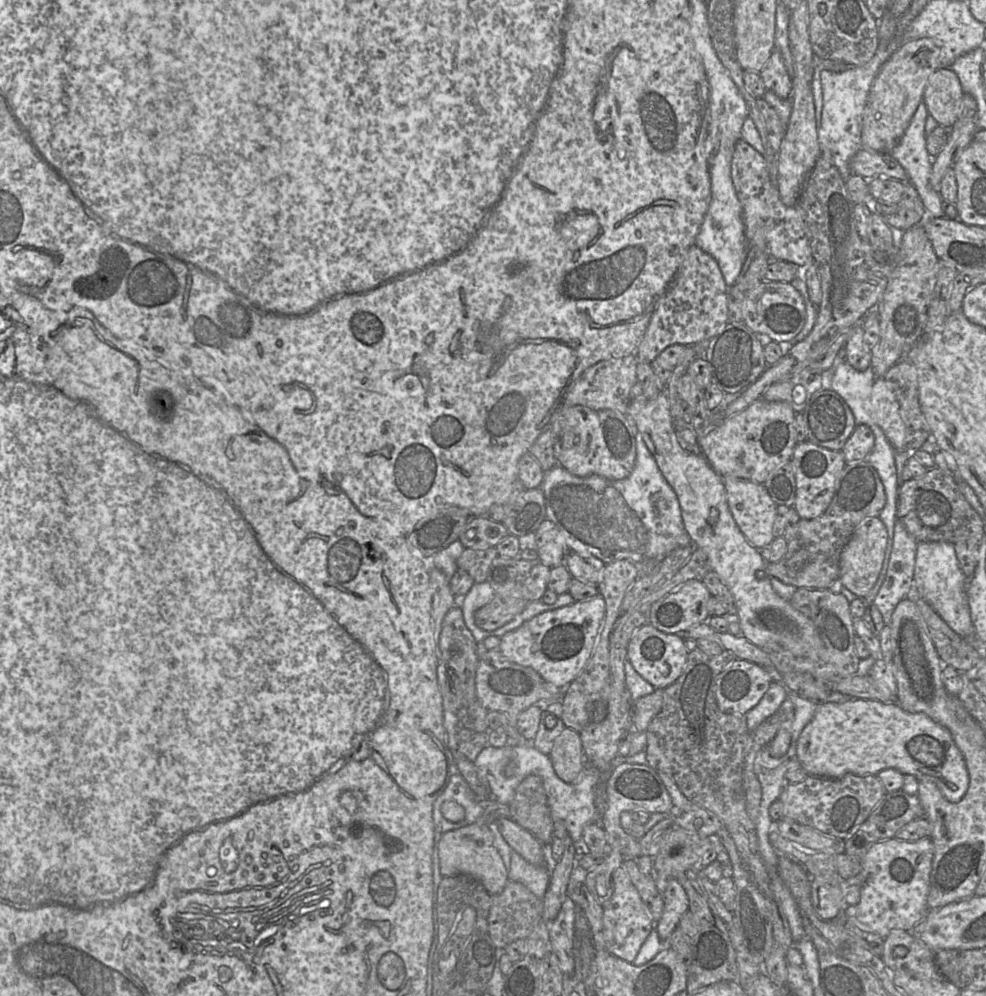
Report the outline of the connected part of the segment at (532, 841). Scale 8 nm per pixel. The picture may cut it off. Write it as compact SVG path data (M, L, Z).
M499 818L496 825L512 850L533 865L543 865L543 845L513 818Z

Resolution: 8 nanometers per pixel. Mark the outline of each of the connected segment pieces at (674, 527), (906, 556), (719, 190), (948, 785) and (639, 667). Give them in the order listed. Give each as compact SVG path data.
M640 432L635 434L636 443L636 461L634 468L630 475L621 480L609 480L598 475L589 475L585 477L580 477L571 474L565 468L560 465L556 465L549 471L544 472L544 478L540 485L540 489L543 491L545 498L545 509L546 509L546 519L554 523L558 531L561 533L564 545L568 551L574 552L581 557L595 557L601 560L605 564L610 564L616 561L629 560L635 564L642 564L645 561L659 562L664 559L667 555L678 548L686 547L691 545L691 539L686 532L681 516L681 509L676 493L673 488L668 484L664 476L662 475L653 455L647 448L643 437Z
M897 519L887 572L873 601L886 624L890 622L897 604L903 599L913 597L917 543Z
M706 37L701 40L698 51L701 51L701 57L696 57L696 60L701 60L701 68L710 89L711 116L706 140L706 158L711 180L711 202L695 244L717 261L725 283L731 287L748 256L742 208L731 178L731 159L736 142L742 138L741 129L748 117L748 110L728 70L717 57L711 39Z
M850 698L845 702L821 702L812 720L804 727L795 743L796 757L808 775L822 778L841 778L847 774L877 775L884 769L895 769L912 775L919 781L930 781L952 803L959 802L969 786L969 775L961 751L950 731L925 713L911 713L896 703Z
M649 624L639 628L627 646L627 661L656 689L665 689L679 678L686 664L687 655L688 649L683 638L676 634L661 632Z

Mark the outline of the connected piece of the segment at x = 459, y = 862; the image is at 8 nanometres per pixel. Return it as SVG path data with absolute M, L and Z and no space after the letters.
M472 824L447 831L438 836L436 851L440 873L444 876L459 874L477 879L490 895L500 893L509 882L508 870L499 851L494 845L494 836L488 825Z

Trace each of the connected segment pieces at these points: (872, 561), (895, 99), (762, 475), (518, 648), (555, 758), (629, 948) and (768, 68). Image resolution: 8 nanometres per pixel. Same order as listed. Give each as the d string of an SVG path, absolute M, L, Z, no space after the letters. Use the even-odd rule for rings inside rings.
M878 517L864 519L855 529L840 556L838 581L842 586L857 597L865 597L878 580L887 545L888 533L884 523Z
M924 37L900 45L882 65L871 85L863 113L863 148L889 152L898 143L922 103L929 77L939 69L939 57L940 48L933 39Z
M757 399L699 438L698 447L709 465L723 479L737 478L762 484L778 467L790 462L797 443L796 412L791 405Z
M602 596L575 601L569 606L538 614L519 628L500 637L498 650L509 661L530 667L548 683L565 688L582 671L595 645L605 618Z
M564 728L555 739L549 758L557 776L566 783L573 783L587 765L578 732Z
M625 867L618 868L612 877L614 891L611 899L603 905L604 951L626 962L633 963L641 946L655 928L655 922Z
M774 49L759 75L766 91L771 91L782 99L791 99L792 79L785 67L778 49Z

